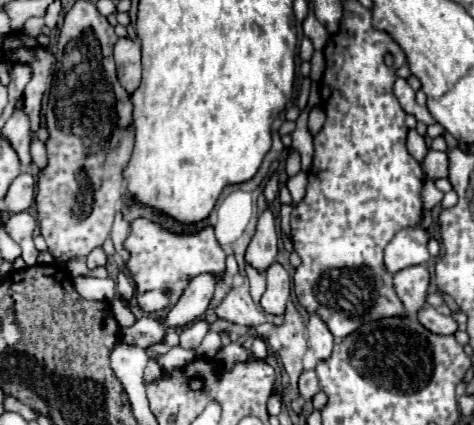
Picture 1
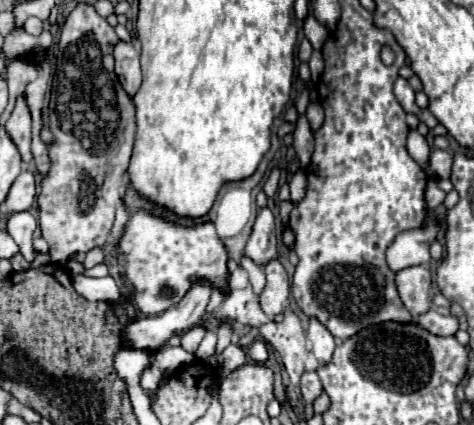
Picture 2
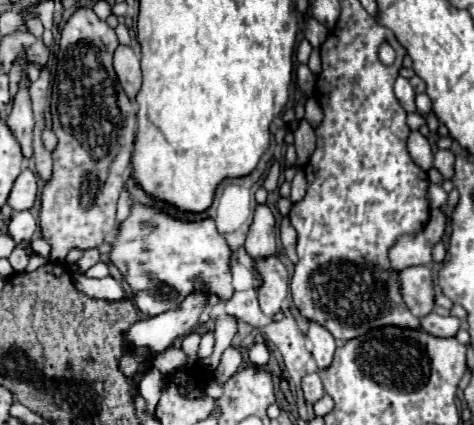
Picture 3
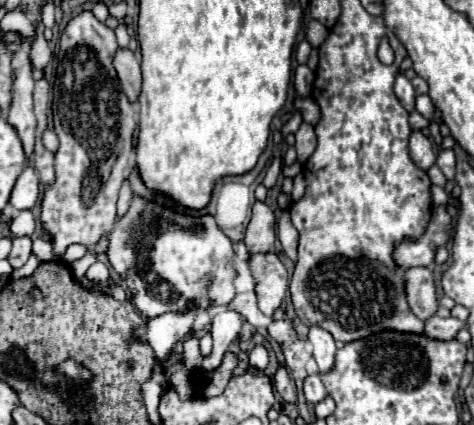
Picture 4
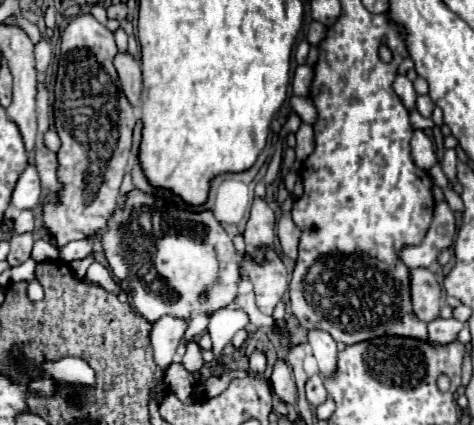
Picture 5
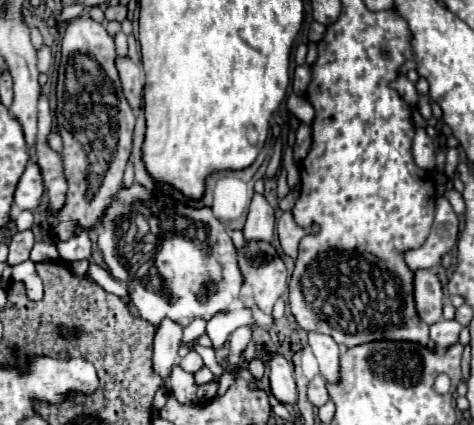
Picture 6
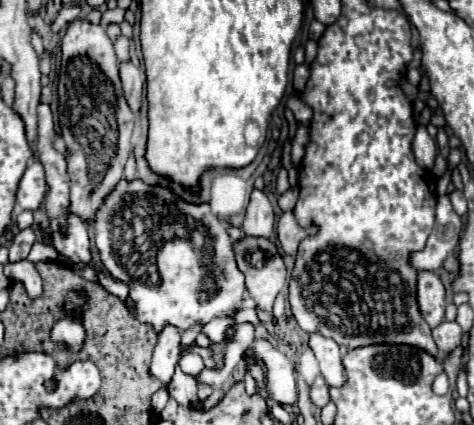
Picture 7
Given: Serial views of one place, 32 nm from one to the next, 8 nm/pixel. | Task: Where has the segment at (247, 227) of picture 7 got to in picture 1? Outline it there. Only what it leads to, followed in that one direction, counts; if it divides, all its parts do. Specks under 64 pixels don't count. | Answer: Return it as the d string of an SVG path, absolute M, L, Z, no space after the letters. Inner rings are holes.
M266 208L260 216L258 216L258 224L256 224L256 232L246 248L246 260L258 268L260 272L264 272L274 260L276 260L276 252L278 252L278 236L276 236L275 217L272 212Z

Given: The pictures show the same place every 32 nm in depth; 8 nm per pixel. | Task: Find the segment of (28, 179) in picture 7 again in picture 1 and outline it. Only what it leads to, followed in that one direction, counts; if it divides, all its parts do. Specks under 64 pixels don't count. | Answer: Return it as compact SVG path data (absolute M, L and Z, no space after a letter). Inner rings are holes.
M20 174L12 184L10 190L4 198L6 208L10 214L14 212L24 212L30 208L30 204L34 202L34 178L32 174Z

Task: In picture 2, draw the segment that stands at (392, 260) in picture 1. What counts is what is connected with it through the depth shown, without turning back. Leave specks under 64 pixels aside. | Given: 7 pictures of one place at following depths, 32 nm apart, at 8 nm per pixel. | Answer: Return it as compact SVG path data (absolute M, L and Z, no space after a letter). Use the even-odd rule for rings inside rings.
M438 218L436 222L430 222L428 226L424 226L420 230L410 230L410 232L398 234L386 252L390 270L400 272L408 266L428 264L430 262L430 244L438 238L440 232L442 232L442 222Z

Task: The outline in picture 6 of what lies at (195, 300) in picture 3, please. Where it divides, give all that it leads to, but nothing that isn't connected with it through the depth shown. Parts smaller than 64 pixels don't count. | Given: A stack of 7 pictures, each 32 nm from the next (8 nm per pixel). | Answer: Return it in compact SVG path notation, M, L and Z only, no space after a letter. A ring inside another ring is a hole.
M164 320L154 336L154 358L152 358L152 370L162 380L168 380L172 366L178 360L180 342L182 342L182 328L172 320Z

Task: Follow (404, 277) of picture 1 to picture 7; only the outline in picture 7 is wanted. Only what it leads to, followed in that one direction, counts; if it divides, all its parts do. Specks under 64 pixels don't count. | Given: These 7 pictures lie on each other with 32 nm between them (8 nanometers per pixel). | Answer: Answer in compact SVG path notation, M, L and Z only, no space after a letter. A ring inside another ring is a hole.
M420 272L418 274L418 304L424 320L430 328L436 328L444 320L446 312L446 288L438 274Z

